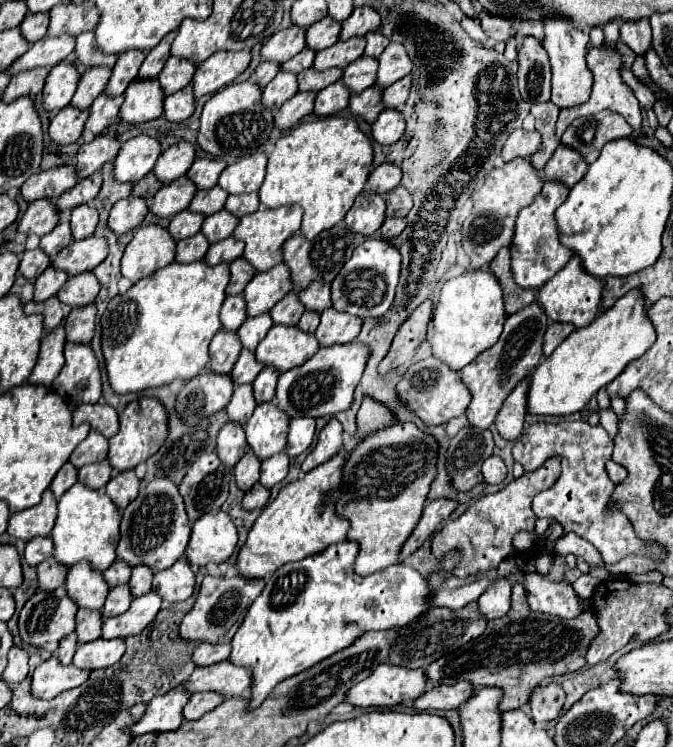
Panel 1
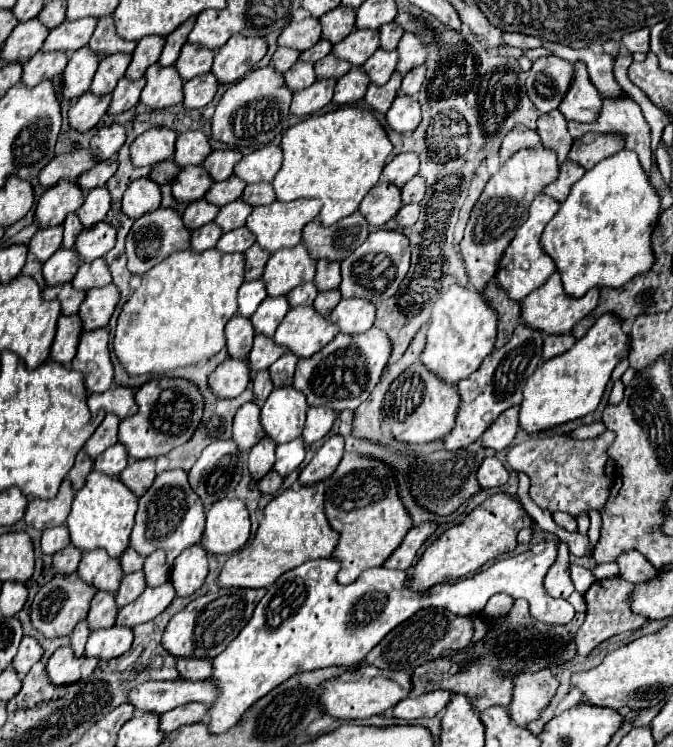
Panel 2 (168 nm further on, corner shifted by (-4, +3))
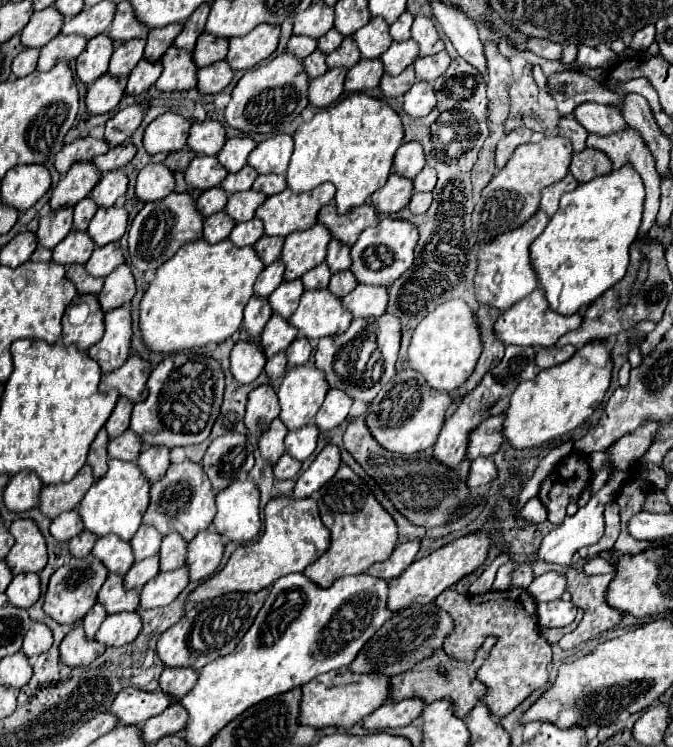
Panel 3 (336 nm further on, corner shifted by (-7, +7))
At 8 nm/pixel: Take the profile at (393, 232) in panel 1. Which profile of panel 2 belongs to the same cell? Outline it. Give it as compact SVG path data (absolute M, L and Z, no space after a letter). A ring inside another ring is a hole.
M406 204L400 208L400 212L396 214L396 222L402 226L402 228L408 228L412 226L416 220L418 220L418 214L420 214L420 204Z

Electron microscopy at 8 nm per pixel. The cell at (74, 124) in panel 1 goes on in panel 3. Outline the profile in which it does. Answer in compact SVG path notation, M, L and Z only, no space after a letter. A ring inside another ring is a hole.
M107 74L101 76L97 82L93 82L85 96L85 106L89 114L97 116L97 114L105 114L113 110L123 96L125 82L127 78L111 78Z

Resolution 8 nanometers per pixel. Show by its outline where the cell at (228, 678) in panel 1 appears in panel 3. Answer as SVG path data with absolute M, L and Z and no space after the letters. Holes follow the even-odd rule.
M123 688L113 700L109 712L119 716L119 722L123 724L143 724L145 720L161 714L171 704L173 700L169 700L169 696L165 696L161 690L143 692L137 688Z

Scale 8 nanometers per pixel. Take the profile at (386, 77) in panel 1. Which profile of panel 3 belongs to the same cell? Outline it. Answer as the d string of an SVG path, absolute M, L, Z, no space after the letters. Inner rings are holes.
M415 18L411 38L419 44L419 56L431 56L443 50L443 40L437 34L435 22L429 18Z

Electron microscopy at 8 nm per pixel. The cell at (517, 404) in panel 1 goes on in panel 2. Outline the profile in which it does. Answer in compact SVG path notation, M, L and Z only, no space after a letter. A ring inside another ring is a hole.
M518 406L502 412L502 416L482 434L482 446L486 450L506 450L518 432Z

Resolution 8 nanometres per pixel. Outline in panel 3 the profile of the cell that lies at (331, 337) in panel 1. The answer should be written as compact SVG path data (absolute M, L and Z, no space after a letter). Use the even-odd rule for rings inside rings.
M359 284L343 298L343 306L351 312L353 318L377 318L385 314L387 298L387 288Z

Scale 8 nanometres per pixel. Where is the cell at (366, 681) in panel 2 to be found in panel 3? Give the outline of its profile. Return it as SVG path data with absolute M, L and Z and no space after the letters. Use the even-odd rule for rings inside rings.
M349 668L331 670L327 674L315 676L309 684L303 686L301 700L301 724L309 724L313 728L325 726L353 726L373 710L383 706L389 700L389 676L381 674L355 674Z

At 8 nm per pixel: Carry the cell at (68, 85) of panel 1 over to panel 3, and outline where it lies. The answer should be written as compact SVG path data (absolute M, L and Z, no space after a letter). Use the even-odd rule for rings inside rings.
M95 36L87 42L81 56L75 60L75 74L83 84L95 82L107 72L109 58L113 54L113 40L109 36Z

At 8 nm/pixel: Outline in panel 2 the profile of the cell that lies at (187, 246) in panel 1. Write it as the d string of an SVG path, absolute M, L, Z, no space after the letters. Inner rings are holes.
M208 222L196 230L192 230L192 248L196 252L204 252L208 248L214 248L216 242L222 236L222 228L216 222Z

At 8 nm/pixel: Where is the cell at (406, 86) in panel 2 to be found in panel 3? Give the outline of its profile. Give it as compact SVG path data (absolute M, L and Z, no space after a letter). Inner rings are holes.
M443 50L439 54L433 54L433 56L425 56L425 58L417 58L413 62L415 66L415 74L417 74L417 80L423 80L423 82L433 82L435 78L439 78L447 66L449 66L451 58L449 54Z

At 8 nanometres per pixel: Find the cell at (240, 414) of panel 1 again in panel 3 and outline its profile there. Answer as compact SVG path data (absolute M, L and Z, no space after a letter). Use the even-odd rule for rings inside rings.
M279 352L277 356L269 358L265 364L265 374L269 378L271 384L277 384L281 380L281 376L285 374L285 354Z

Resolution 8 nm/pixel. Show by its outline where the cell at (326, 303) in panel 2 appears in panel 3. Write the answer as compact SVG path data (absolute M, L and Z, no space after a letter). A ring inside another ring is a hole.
M345 270L345 272L337 272L337 274L333 274L331 276L331 282L329 282L329 292L333 294L333 296L337 296L337 298L345 298L353 288L357 286L357 280L355 280L355 276L349 272L349 270Z

